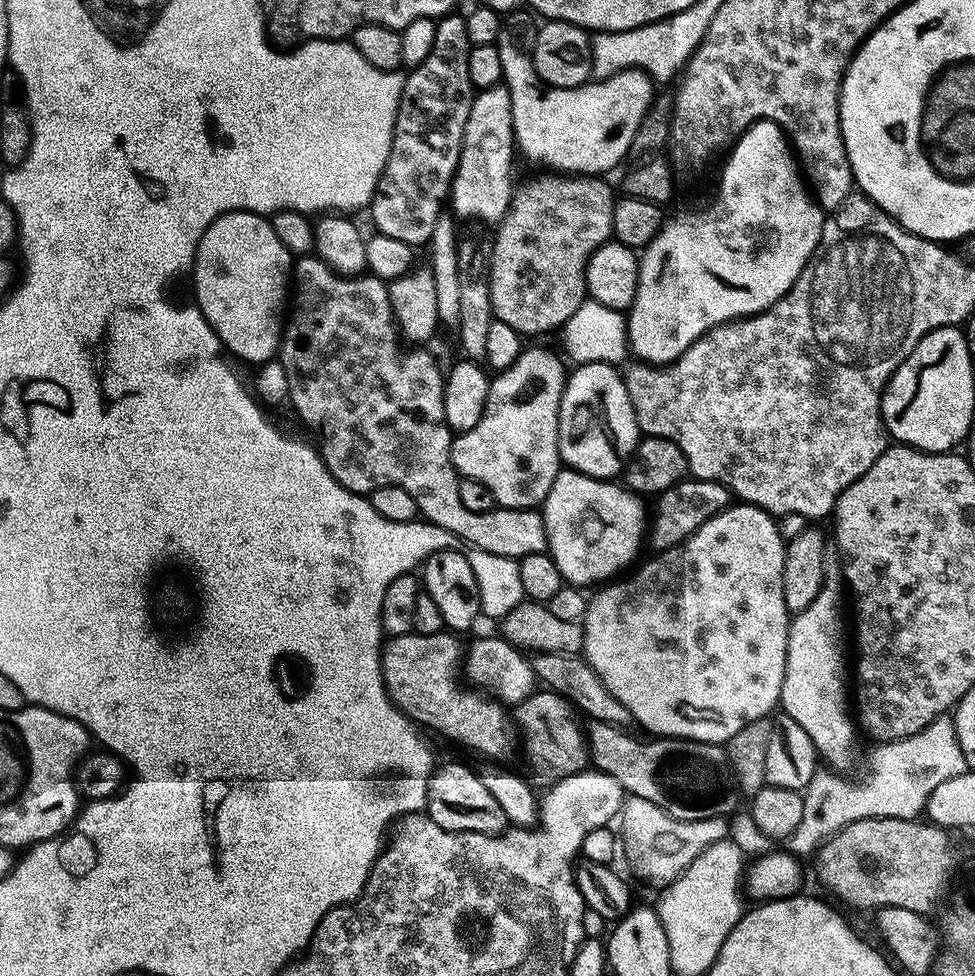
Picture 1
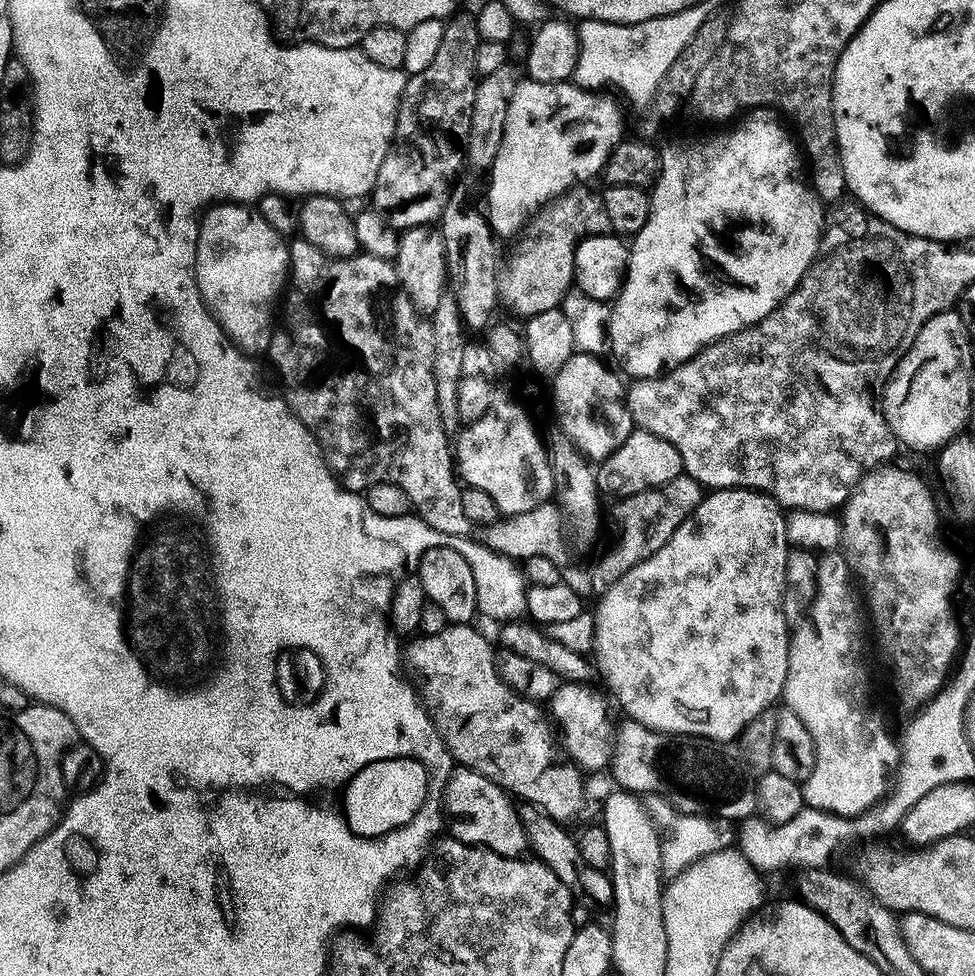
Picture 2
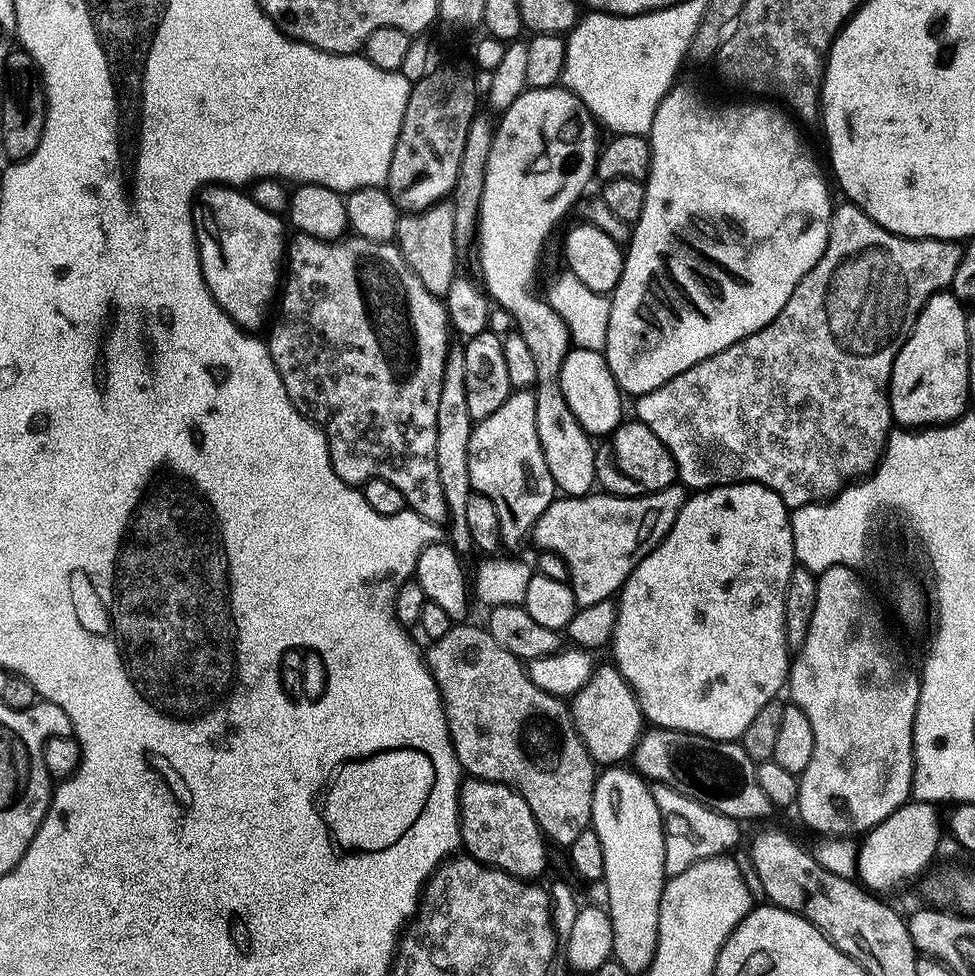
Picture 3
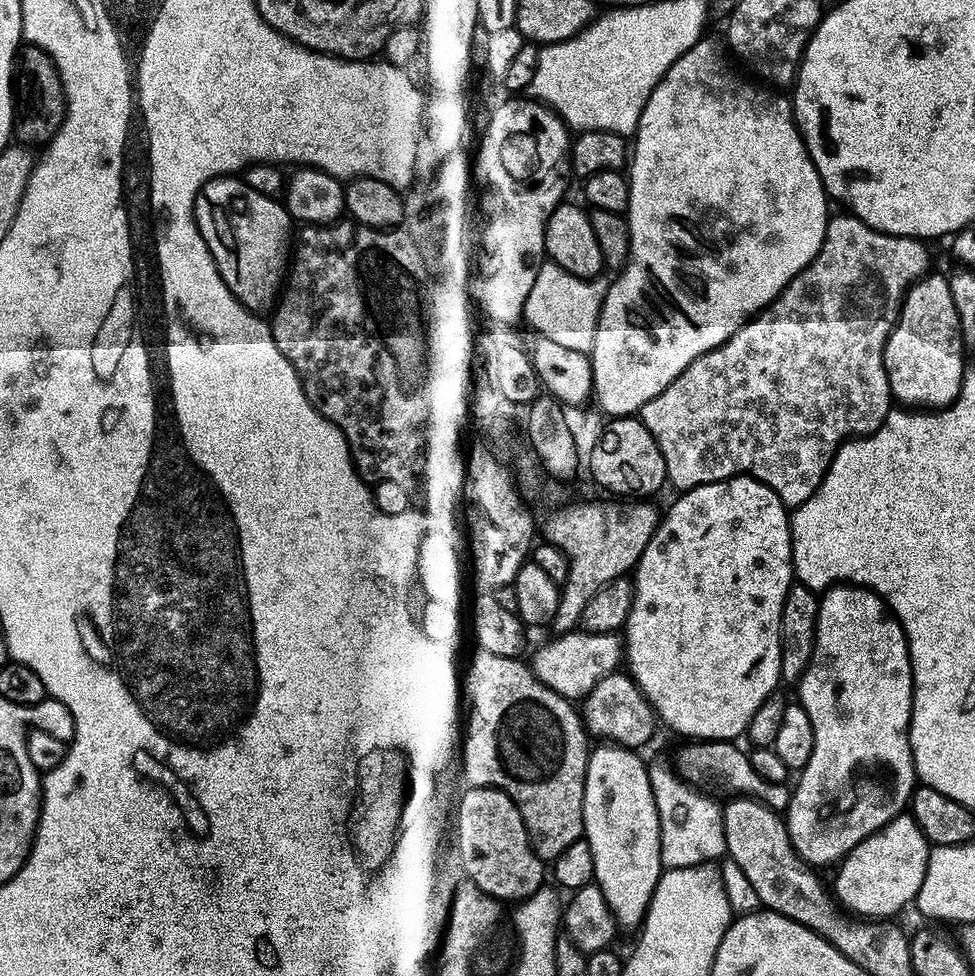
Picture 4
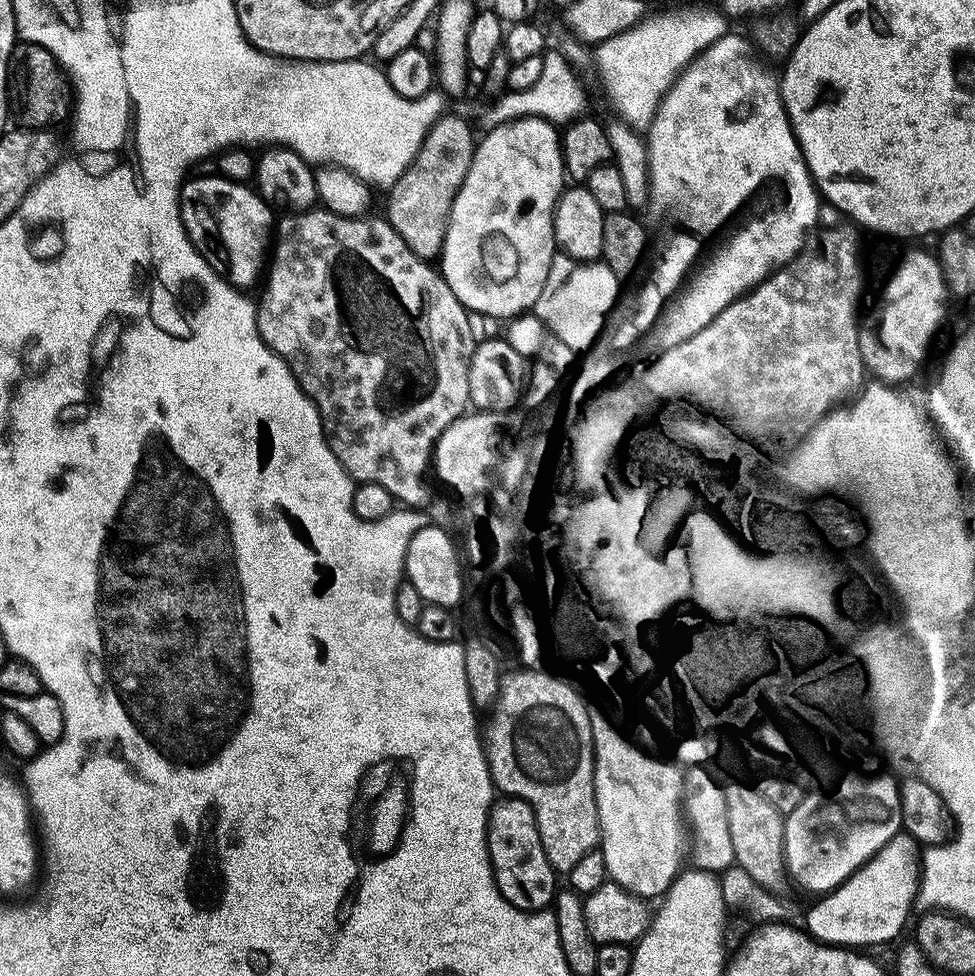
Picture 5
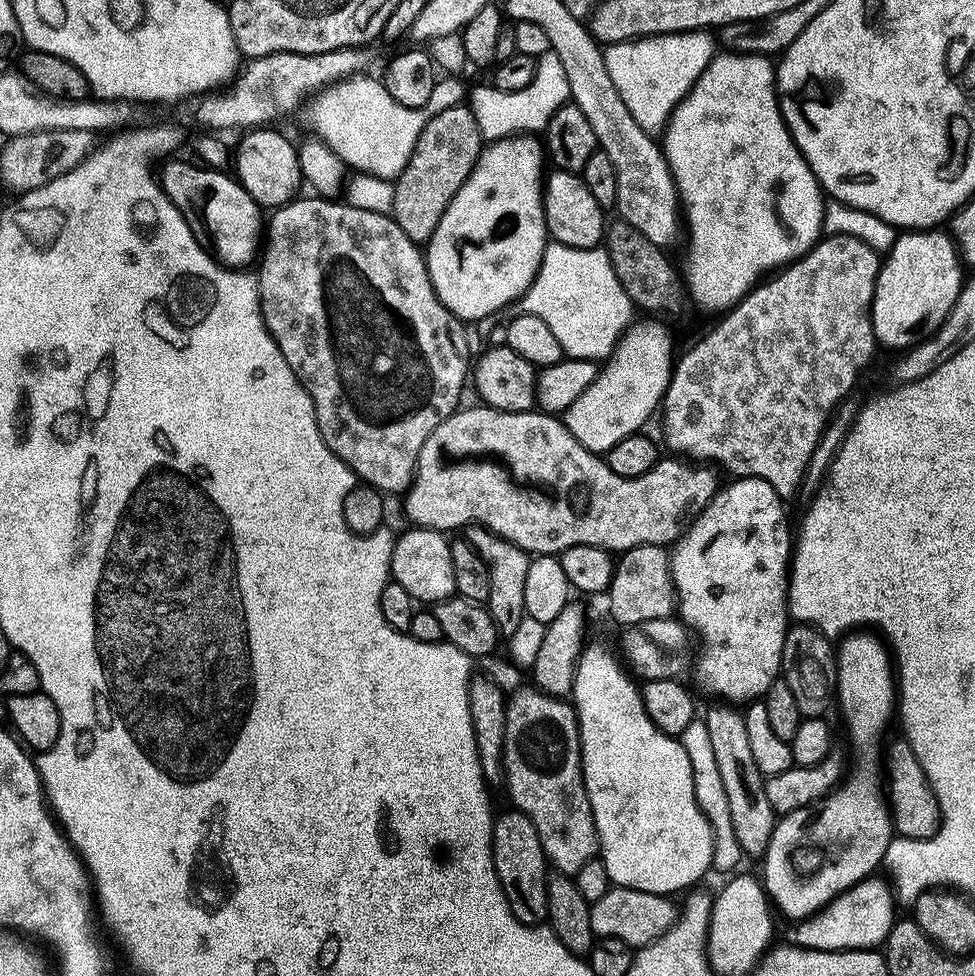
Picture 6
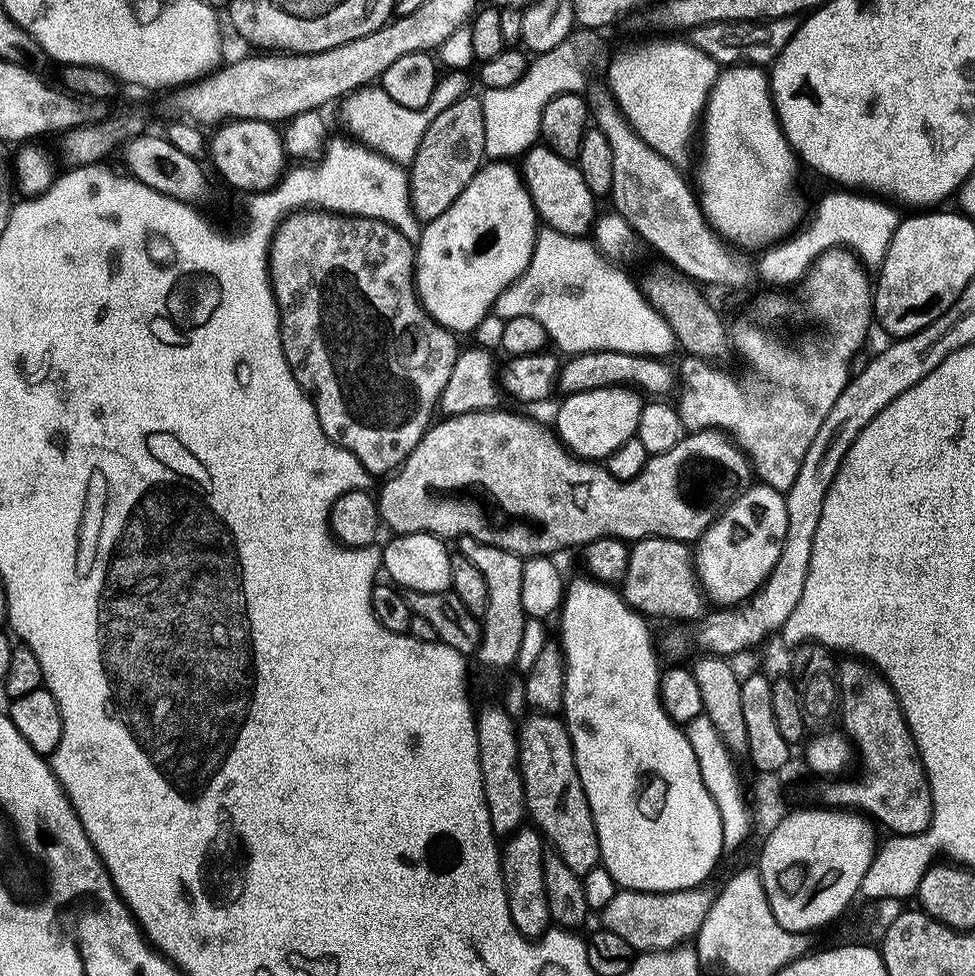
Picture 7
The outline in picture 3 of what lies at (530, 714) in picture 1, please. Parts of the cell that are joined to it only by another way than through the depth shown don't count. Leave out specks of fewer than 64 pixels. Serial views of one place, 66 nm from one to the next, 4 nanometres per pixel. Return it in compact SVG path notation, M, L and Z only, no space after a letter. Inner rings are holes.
M615 666L601 667L574 698L572 718L592 759L600 766L620 766L633 759L646 731L644 712L634 690Z

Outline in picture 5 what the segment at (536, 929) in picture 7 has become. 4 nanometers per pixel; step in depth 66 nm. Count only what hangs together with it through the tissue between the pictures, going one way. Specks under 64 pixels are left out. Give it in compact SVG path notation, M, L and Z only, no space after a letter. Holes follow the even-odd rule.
M504 798L488 816L488 853L496 871L496 885L514 906L523 912L547 912L555 905L558 873L550 866L550 858L542 846L534 810L526 802Z

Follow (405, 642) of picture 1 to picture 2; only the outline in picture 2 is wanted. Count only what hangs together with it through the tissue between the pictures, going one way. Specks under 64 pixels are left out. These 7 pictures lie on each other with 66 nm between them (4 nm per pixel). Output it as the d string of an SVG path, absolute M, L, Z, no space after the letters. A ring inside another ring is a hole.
M472 624L447 626L440 634L421 635L406 648L406 668L416 675L415 683L424 707L444 739L444 747L459 767L469 768L494 782L499 788L527 804L532 804L561 825L567 825L584 808L585 773L571 758L560 764L562 748L554 735L549 713L539 703L512 689L500 675L498 655L492 644Z

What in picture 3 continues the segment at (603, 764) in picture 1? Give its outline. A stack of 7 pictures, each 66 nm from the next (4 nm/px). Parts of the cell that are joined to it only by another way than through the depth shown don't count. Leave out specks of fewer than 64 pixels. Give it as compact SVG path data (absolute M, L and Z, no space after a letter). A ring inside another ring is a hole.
M653 727L645 731L634 753L634 768L653 785L665 784L678 794L737 822L764 820L777 811L758 782L757 763L747 756L743 743L691 736Z

